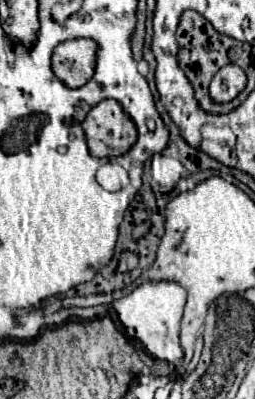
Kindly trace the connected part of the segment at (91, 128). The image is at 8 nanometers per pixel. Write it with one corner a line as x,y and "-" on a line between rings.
113,99
101,101
87,113
83,121
83,131
89,153
93,157
123,155
137,141
137,129
133,121

